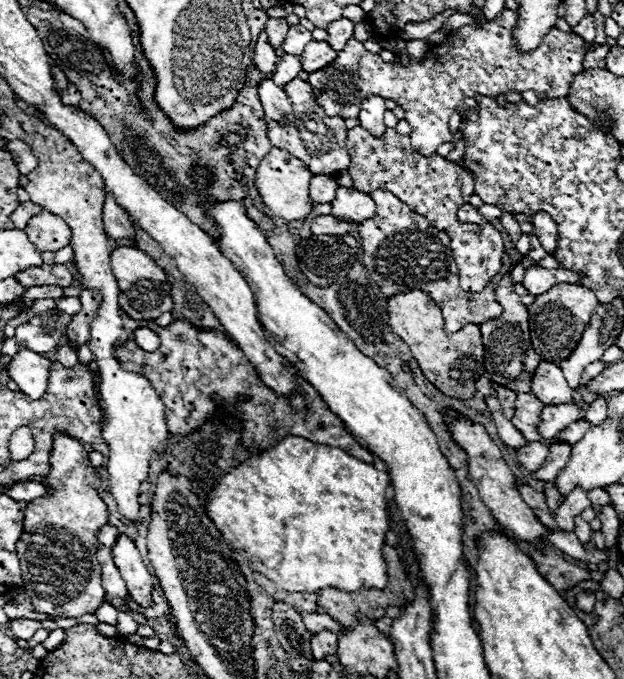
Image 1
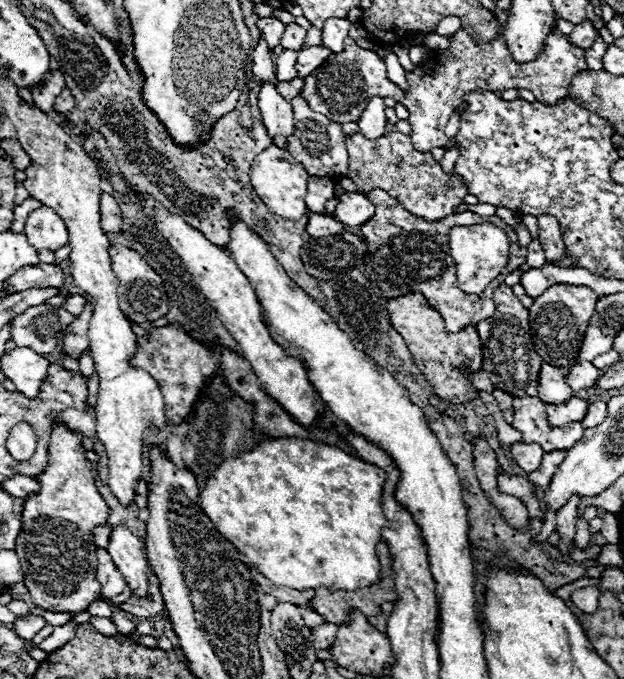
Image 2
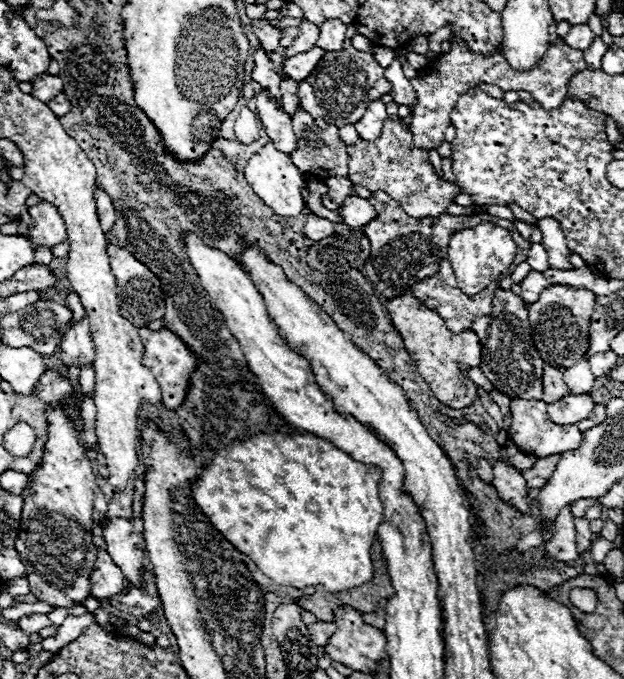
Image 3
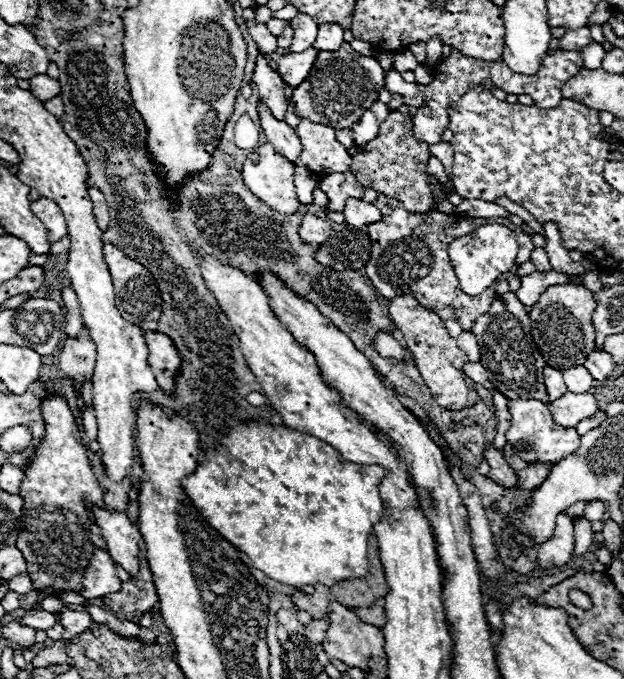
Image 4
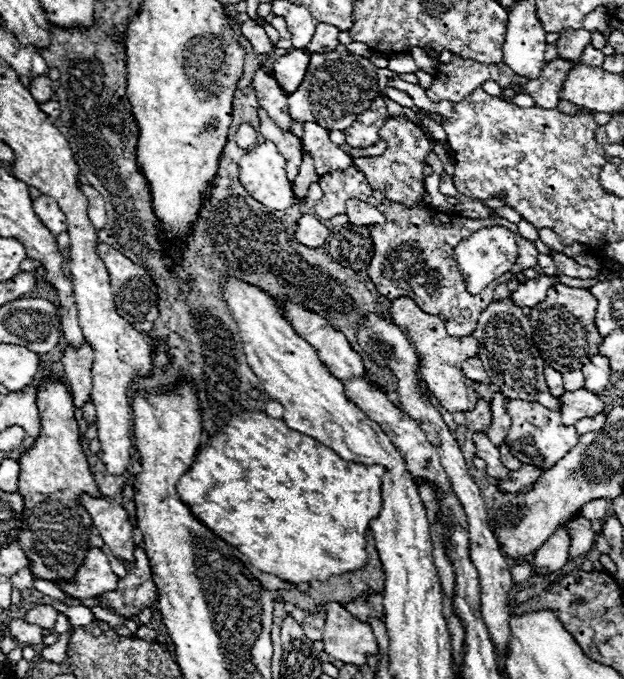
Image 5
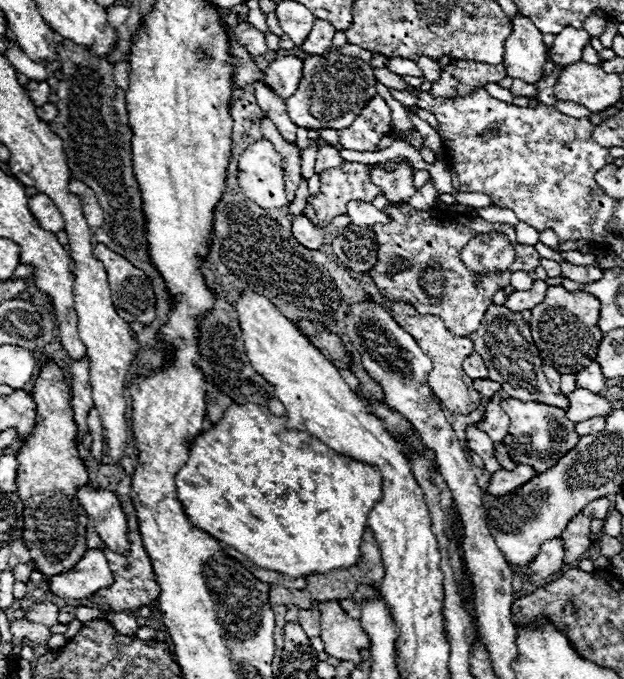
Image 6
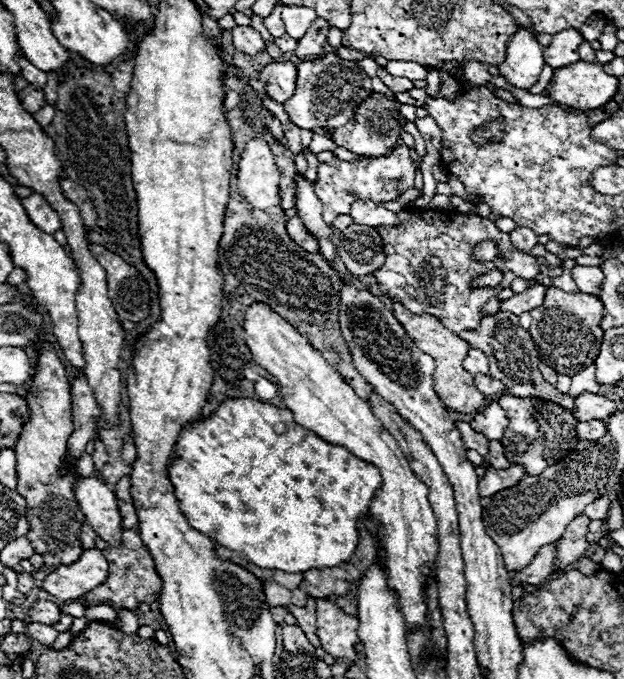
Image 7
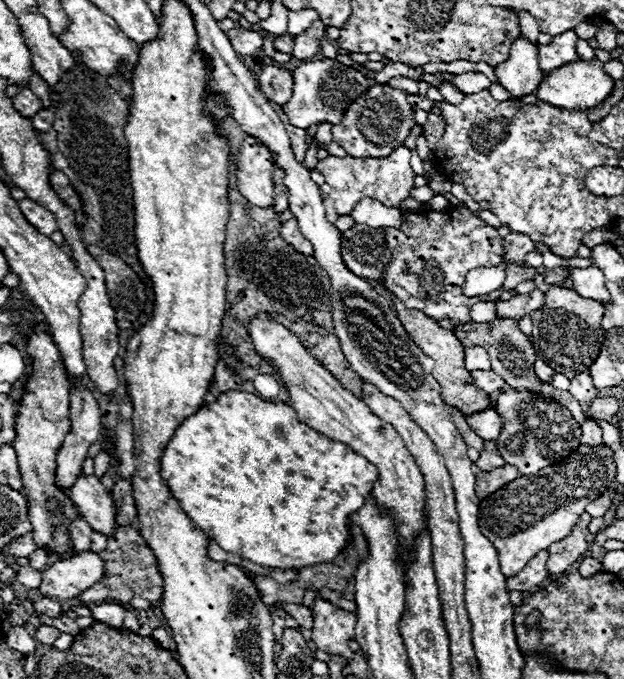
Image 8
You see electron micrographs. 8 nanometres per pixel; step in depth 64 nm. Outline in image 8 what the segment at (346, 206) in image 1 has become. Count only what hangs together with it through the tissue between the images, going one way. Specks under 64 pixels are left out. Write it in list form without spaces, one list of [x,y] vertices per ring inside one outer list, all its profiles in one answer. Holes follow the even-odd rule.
[[[360,200],[350,216],[354,222],[370,228],[400,228],[402,224],[402,212],[398,208],[388,208],[376,200]]]

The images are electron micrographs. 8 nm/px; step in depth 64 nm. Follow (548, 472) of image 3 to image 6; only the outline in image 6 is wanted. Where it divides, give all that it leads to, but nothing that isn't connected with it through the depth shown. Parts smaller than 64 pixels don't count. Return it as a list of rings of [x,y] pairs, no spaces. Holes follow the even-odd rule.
[[[518,464],[516,470],[502,470],[492,474],[490,480],[490,492],[492,494],[508,494],[514,492],[516,488],[520,488],[520,484],[526,484],[528,480],[532,480],[536,476],[536,472],[532,472],[532,468]]]

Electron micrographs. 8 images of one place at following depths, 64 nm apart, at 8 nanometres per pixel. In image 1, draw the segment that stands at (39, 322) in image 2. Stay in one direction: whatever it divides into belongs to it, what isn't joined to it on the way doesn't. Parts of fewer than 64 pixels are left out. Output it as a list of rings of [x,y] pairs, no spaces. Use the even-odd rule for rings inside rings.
[[[52,308],[48,312],[42,312],[42,314],[30,318],[22,326],[18,326],[14,340],[20,350],[30,348],[38,354],[50,352],[52,348],[56,348],[60,344],[70,320],[72,320],[70,314]]]

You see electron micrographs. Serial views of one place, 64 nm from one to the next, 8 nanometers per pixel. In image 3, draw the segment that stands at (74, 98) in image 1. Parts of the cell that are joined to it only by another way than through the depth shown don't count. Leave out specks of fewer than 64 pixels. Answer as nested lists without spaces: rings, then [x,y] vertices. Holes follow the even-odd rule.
[[[58,94],[52,102],[48,102],[48,108],[60,118],[60,116],[68,114],[68,110],[70,110],[70,100],[68,100],[64,94]]]

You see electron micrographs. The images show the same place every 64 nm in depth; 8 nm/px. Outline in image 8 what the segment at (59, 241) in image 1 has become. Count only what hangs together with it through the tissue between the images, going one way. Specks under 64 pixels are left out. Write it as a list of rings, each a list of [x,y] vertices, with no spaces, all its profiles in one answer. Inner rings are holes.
[[[24,198],[24,200],[18,200],[18,204],[20,204],[20,210],[24,212],[26,220],[30,224],[36,224],[36,228],[40,228],[40,232],[44,232],[46,236],[50,236],[52,232],[58,230],[56,216],[50,210],[46,210],[44,206],[40,206],[36,200]]]

